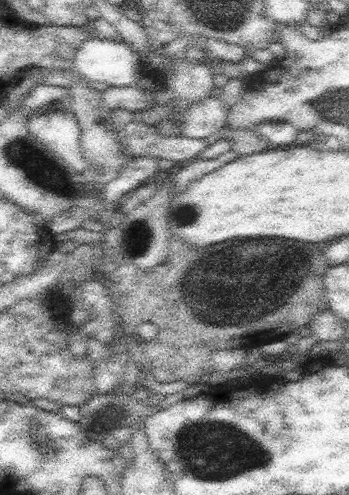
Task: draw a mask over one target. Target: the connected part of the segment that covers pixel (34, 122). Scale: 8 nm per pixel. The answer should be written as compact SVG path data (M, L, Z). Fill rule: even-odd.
M71 108L32 113L27 127L32 137L82 174L89 162L84 158L81 128Z

